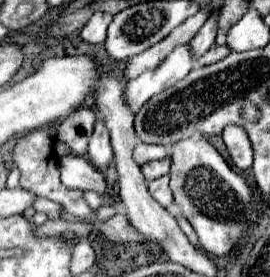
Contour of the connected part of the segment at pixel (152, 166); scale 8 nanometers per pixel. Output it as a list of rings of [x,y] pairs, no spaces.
[[[165,157],[165,159],[159,159],[159,161],[151,161],[149,165],[143,165],[141,167],[141,171],[145,173],[145,179],[147,181],[167,175],[169,169],[171,169],[171,157]]]

